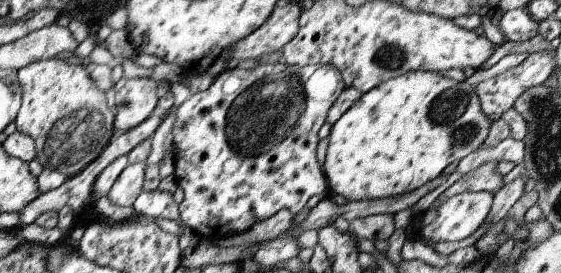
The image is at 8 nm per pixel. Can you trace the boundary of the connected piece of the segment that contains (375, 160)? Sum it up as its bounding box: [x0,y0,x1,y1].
[323,70,493,202]

